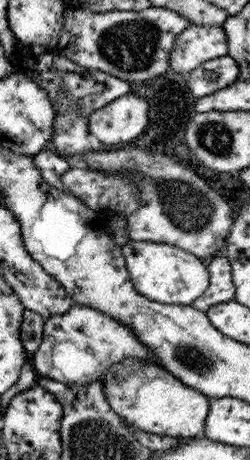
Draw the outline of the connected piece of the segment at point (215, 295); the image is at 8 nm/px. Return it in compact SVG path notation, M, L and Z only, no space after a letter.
M215 255L205 261L208 271L208 286L205 291L191 303L199 311L205 312L209 307L234 299L233 282L229 260L225 256Z

